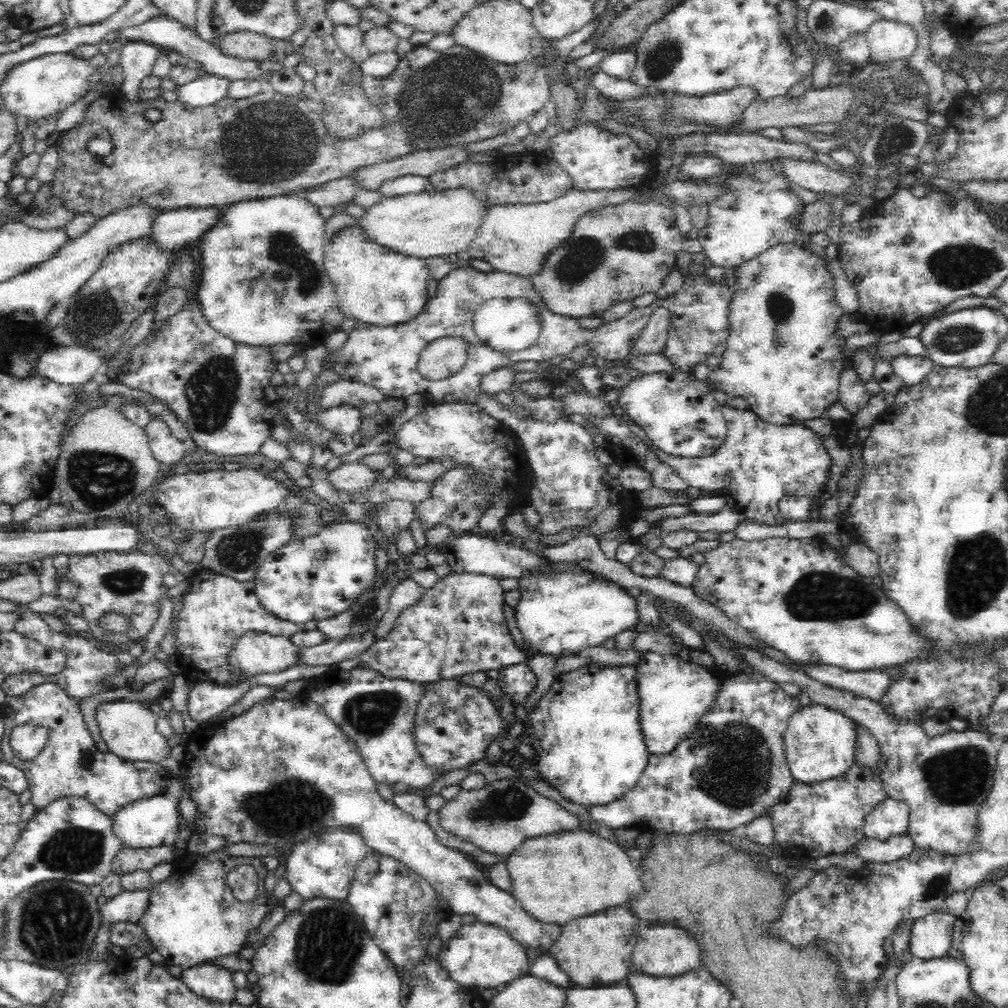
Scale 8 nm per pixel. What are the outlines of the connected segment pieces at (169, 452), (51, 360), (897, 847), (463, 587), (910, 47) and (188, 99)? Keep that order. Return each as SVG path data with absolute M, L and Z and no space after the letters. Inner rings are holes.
M151 419L145 427L147 439L153 457L159 462L163 470L174 468L178 462L184 460L184 452L187 448L196 452L194 441L182 442L174 438L167 426L159 420Z
M53 346L39 354L32 373L62 386L80 386L92 379L101 362L101 358L88 349Z
M906 834L891 836L883 841L862 838L852 850L848 850L847 852L853 852L864 861L889 863L908 857L916 847L914 839Z
M452 572L439 579L432 588L425 590L414 606L402 610L392 630L389 630L384 638L374 641L358 656L339 662L338 668L343 672L354 668L369 668L390 680L409 680L423 685L471 672L500 670L515 664L527 664L530 652L518 647L508 630L508 622L503 613L503 594L499 579L482 574Z
M878 20L870 25L865 32L866 40L869 42L871 52L870 62L876 64L889 64L891 67L897 67L904 64L908 58L913 58L918 46L918 33L914 27L892 20Z
M203 75L188 84L176 85L176 96L192 108L205 107L227 96L229 81L213 75Z

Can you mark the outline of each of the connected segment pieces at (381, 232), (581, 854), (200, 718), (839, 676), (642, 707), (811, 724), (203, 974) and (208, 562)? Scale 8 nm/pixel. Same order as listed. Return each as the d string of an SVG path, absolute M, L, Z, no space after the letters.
M463 188L446 192L429 189L415 195L383 198L368 207L360 218L355 218L353 228L359 230L366 242L404 256L448 257L467 250L467 244L473 239L479 220L488 207Z
M574 830L550 834L546 838L526 840L512 852L512 856L507 857L505 863L510 870L511 893L517 904L526 912L530 912L530 916L536 916L544 922L564 924L580 916L590 916L606 908L622 906L644 894L640 871L634 870L630 856L616 842L600 838L589 831Z
M199 680L190 689L187 710L190 718L203 728L212 717L219 716L229 706L237 702L242 692L239 687L226 687Z
M801 664L801 667L808 676L822 684L870 700L879 701L891 681L884 669L849 671L840 667L808 664Z
M658 651L642 652L640 660L633 665L635 670L635 691L639 696L637 723L640 727L648 755L666 755L691 731L693 724L706 712L714 700L719 682L710 668L686 662L678 655Z
M824 705L797 710L783 734L786 761L794 783L812 784L842 776L855 762L856 738L852 719Z
M208 963L183 969L181 980L198 996L221 1003L231 1003L237 991L232 974L232 970Z
M281 506L261 512L244 524L217 528L210 531L208 540L204 542L202 566L217 575L230 576L239 581L252 581L266 557L292 541L294 530L296 523L292 519L292 513Z

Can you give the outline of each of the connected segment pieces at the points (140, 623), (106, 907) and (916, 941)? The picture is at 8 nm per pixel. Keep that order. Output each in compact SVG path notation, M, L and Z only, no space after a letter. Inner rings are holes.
M96 552L90 555L70 555L70 575L80 585L80 590L75 588L73 582L60 581L60 597L65 600L77 602L82 606L82 614L87 620L88 631L85 635L94 639L100 646L106 649L112 647L125 647L132 641L143 640L158 618L160 610L159 598L169 589L164 585L164 576L173 570L168 558L158 554L142 554L142 552L118 553L118 552ZM110 612L120 614L130 623L123 631L108 630L102 623L103 617Z
M152 886L144 890L136 890L136 892L120 892L100 906L102 920L110 924L115 922L138 923L139 918L150 904L152 892Z
M946 910L914 920L910 934L910 954L928 960L946 956L951 945L953 926L958 918Z

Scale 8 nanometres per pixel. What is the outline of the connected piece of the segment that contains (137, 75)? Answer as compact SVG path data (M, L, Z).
M129 41L121 49L121 59L117 69L123 76L121 90L127 100L139 99L142 79L151 75L154 61L160 51L156 45L142 41Z

